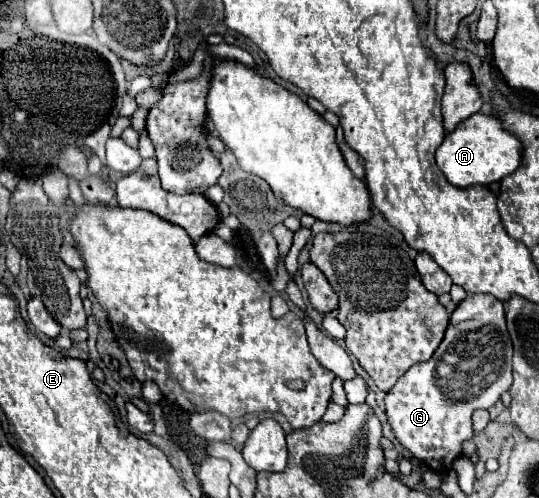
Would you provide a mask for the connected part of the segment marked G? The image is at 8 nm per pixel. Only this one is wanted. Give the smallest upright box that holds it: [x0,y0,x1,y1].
[386,294,512,472]

